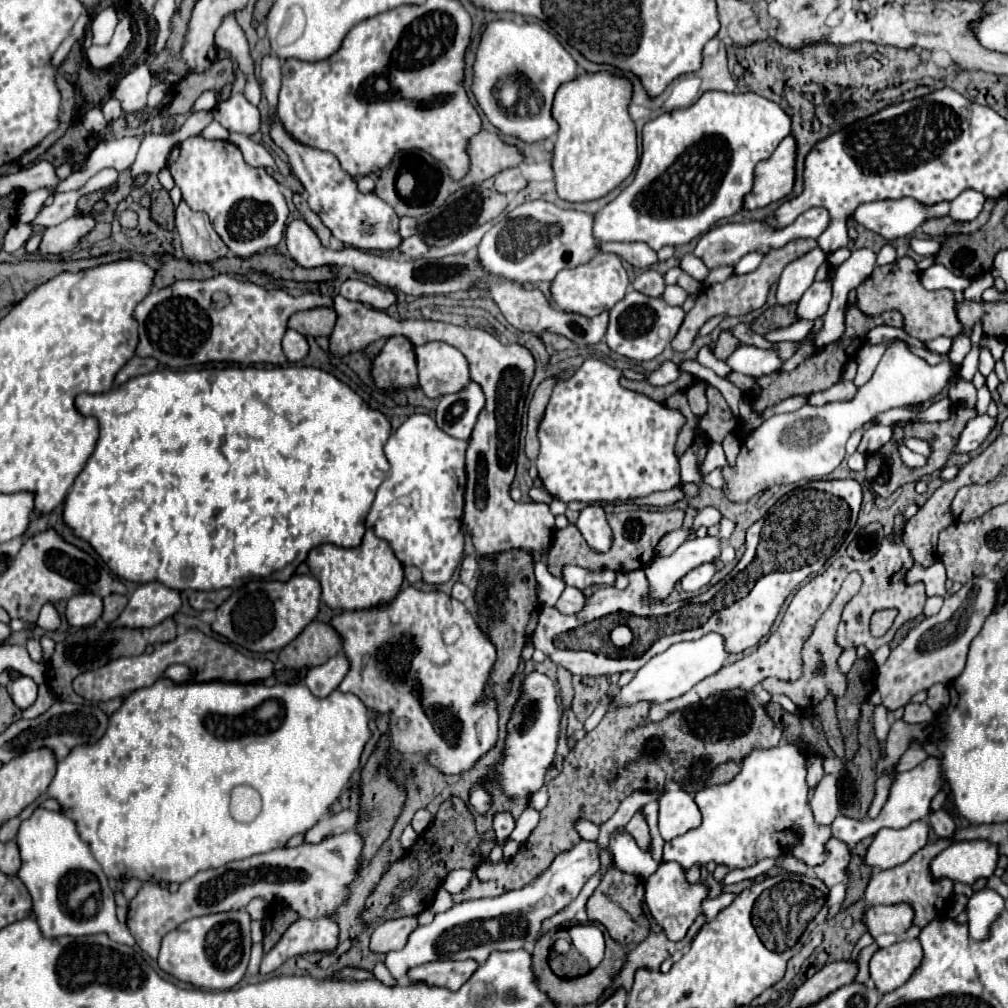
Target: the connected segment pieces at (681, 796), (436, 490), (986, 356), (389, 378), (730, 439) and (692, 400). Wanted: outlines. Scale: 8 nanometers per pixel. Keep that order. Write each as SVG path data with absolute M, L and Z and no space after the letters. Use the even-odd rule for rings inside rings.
M673 786L659 798L659 832L663 840L673 840L701 824L695 796Z
M413 414L409 416L387 440L385 444L385 456L391 464L389 478L379 486L377 498L365 518L365 528L371 528L377 538L383 538L389 542L393 554L403 566L417 566L423 572L423 582L427 584L445 584L451 580L453 572L463 560L463 548L465 548L465 538L463 538L463 496L465 496L465 440L457 440L453 436L447 436L435 420L427 414ZM401 486L411 486L409 494L401 494ZM399 502L409 502L405 504L405 510L393 514L393 506Z
M983 348L983 350L981 350L981 358L979 358L979 372L981 372L983 376L989 376L989 372L993 372L993 366L995 366L995 360L993 360L991 352Z
M391 336L375 358L373 378L381 388L409 388L417 384L413 344L405 336Z
M730 433L726 436L722 442L724 453L727 457L727 461L734 466L736 457L739 453L741 446L741 440L736 433Z
M697 380L685 390L685 396L689 400L689 406L697 418L703 418L707 414L707 382Z

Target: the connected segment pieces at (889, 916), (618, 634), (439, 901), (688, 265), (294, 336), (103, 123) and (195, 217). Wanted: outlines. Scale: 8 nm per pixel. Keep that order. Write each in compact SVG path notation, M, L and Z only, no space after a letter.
M889 904L889 906L871 906L865 912L865 924L873 938L879 934L899 934L905 936L905 932L911 928L915 918L915 910L911 904Z
M617 624L609 634L609 642L619 650L627 650L633 644L633 630L627 624Z
M439 888L439 892L437 892L437 896L435 896L435 902L433 902L431 910L433 910L435 914L439 914L441 910L445 912L445 910L447 910L447 908L451 908L451 906L453 906L453 900L451 900L449 892L447 892L447 890L443 890L443 888Z
M687 254L683 256L681 264L679 264L687 274L691 274L697 282L703 282L709 276L709 268L703 264L701 258L697 258L695 254Z
M287 330L283 338L283 352L289 362L303 360L305 358L305 336L295 330Z
M91 108L91 110L83 116L81 124L83 124L89 132L101 132L101 130L107 128L107 120L105 120L105 116L103 116L103 112L101 112L99 108Z
M181 202L175 210L175 224L187 262L207 264L227 256L229 248L223 244L223 240L219 240L203 212L193 212L185 202Z

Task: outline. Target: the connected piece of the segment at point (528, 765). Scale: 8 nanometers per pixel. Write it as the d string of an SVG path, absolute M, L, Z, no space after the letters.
M537 670L525 674L521 694L517 702L513 704L509 722L507 722L507 736L505 746L501 752L501 760L489 768L489 774L483 776L483 782L477 782L469 790L469 808L483 816L489 812L491 806L491 784L499 784L501 792L513 800L513 798L531 798L535 792L539 792L545 784L547 772L553 768L553 762L557 758L557 740L561 732L561 714L563 708L557 700L561 696L561 690L557 686L557 680L549 678L547 674L541 674Z

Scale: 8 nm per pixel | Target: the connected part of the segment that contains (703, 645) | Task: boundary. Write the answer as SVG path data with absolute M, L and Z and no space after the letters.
M709 632L703 638L693 642L673 644L669 650L653 656L641 670L637 670L631 684L627 684L617 694L613 694L613 698L615 702L623 702L623 704L635 704L639 700L647 700L647 702L673 700L689 692L703 678L717 674L727 664L727 658L729 658L729 652L725 648L725 638L717 632Z

